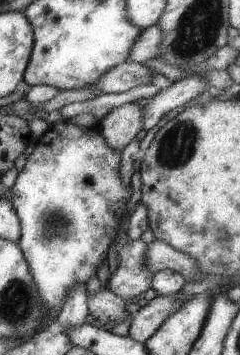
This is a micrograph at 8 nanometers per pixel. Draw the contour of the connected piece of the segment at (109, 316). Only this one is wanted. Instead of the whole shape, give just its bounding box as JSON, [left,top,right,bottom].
[86,285,131,325]

